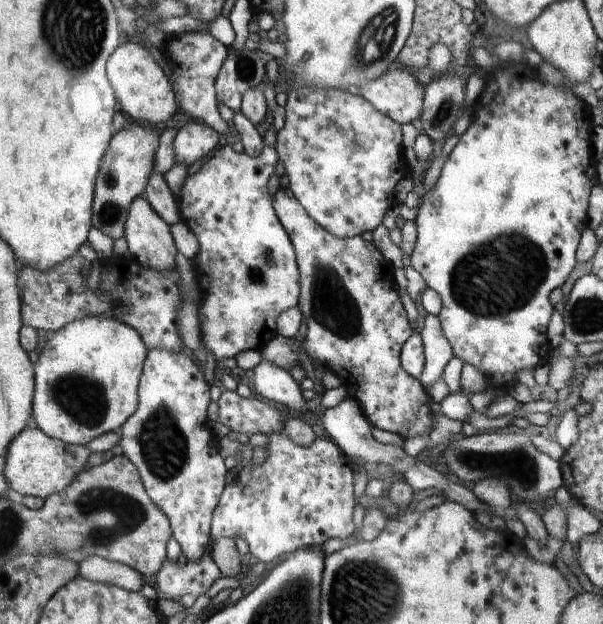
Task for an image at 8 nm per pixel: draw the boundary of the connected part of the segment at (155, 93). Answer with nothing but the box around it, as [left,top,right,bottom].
[105,40,177,128]

